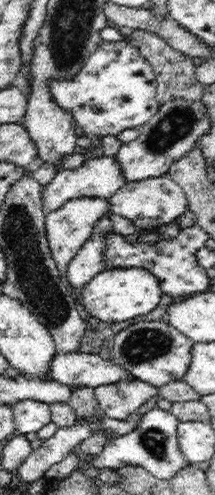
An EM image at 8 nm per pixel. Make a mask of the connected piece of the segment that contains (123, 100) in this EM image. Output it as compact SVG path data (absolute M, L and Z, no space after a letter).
M103 39L101 47L74 79L52 81L50 86L54 100L72 110L78 132L88 136L115 137L126 129L139 129L158 113L161 105L156 97L153 68L128 40L111 42Z

